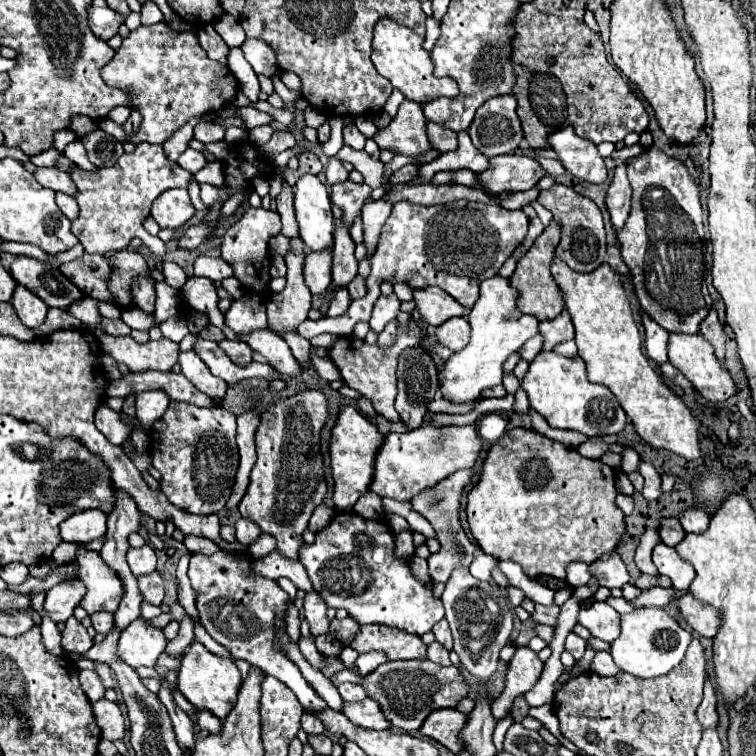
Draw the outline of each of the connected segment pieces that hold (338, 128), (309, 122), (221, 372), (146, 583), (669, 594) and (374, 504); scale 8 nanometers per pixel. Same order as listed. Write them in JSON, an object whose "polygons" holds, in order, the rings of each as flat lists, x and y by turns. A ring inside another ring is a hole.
{"polygons":[[[332,117,332,135,326,143,320,145,320,149,326,157,334,157,342,149,342,145,344,145,344,141,342,141,342,119]],[[309,105,304,112,304,118,306,126,312,127,314,129,318,129,324,121,326,121,327,116,323,113,320,113,318,110,314,109,311,105]],[[198,339,194,343,194,351,198,353,198,357,208,365,208,369,212,371,212,375,224,379,226,383,234,385,242,379,246,379,244,367,234,365,230,361,230,357,218,347,216,341,206,341,206,339]],[[152,571,148,575,138,577,138,585,142,591,144,601,150,601,152,605,160,605,164,599,164,581,158,571]],[[654,587,654,589,646,589,642,591,642,595,638,599,632,601,632,605,636,607,666,607,670,603,670,599,674,599,676,591,664,589,664,587]],[[370,491,360,497,360,501,354,505,354,511,366,519,386,519,380,497,376,493,370,493]]]}

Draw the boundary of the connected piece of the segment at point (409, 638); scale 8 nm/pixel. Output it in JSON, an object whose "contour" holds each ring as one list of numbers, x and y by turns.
{"contour":[[360,625,358,635,350,643,358,653,382,651,390,661,396,659,426,659,426,643,418,635,388,629,386,625]]}

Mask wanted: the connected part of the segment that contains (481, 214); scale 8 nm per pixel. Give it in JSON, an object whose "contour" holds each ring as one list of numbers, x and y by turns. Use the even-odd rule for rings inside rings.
{"contour":[[398,201,392,215,386,219,376,253,372,255,372,273,366,279,368,295,352,301,350,309,340,317,322,317,318,321,302,321,298,333,312,339,320,333,350,335,358,321,368,321,374,301,380,297,382,281,406,281,412,289,424,289,436,285,450,293,460,305,472,309,478,299,480,283,494,277,504,261,522,243,528,231,528,217,518,209,510,211,500,205,482,201,454,201,446,205,414,205],[428,223,428,233,426,233]]}

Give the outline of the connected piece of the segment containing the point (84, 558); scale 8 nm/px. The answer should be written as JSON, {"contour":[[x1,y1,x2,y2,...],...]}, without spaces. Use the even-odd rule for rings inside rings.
{"contour":[[80,549,74,561,80,567,76,579,86,581,88,587,86,597,80,601,80,605,88,611,88,615,96,611,116,613,124,593,120,577,100,559,96,551]]}

